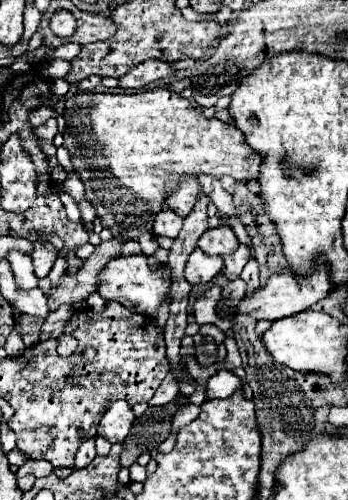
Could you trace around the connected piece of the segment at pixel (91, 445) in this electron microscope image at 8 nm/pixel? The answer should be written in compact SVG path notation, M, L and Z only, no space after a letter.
M95 439L83 441L83 445L81 445L81 449L79 449L77 457L75 457L75 467L77 467L77 469L79 469L79 467L87 467L87 465L93 461L95 455L97 455L97 453L95 453Z

